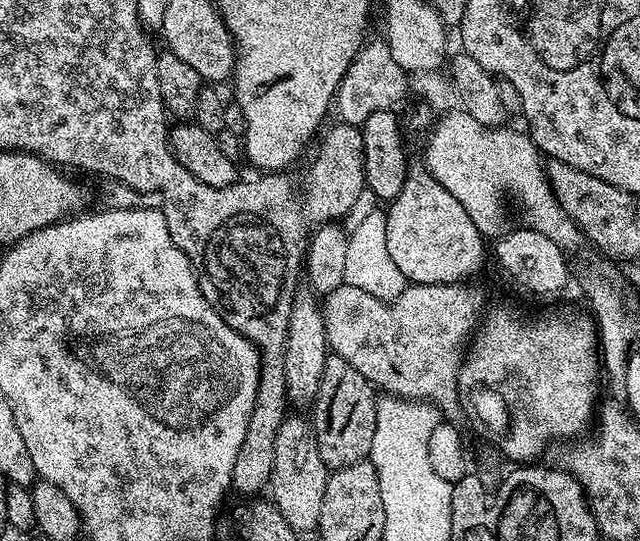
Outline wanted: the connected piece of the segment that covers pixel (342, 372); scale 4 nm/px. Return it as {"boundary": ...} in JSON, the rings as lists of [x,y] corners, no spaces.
{"boundary":[[[334,356],[328,357],[319,396],[313,403],[315,439],[321,460],[325,460],[328,471],[370,459],[373,432],[377,428],[376,401],[376,387],[365,380],[365,376],[361,376],[353,364]]]}

